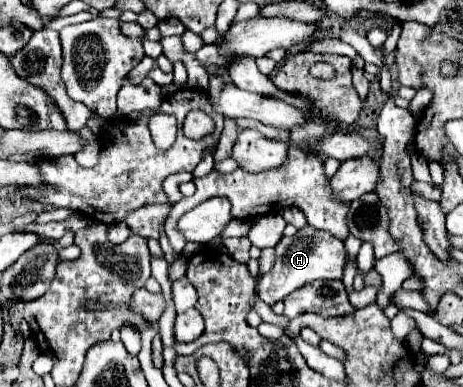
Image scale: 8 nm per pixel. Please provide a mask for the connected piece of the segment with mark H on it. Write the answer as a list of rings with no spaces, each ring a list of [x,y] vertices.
[[[304,226],[290,238],[282,238],[276,244],[276,262],[270,272],[266,272],[258,284],[256,294],[262,302],[272,306],[278,300],[284,300],[290,292],[314,280],[342,280],[344,266],[348,264],[348,254],[344,250],[344,242],[336,240],[330,232],[320,232],[312,226]]]

